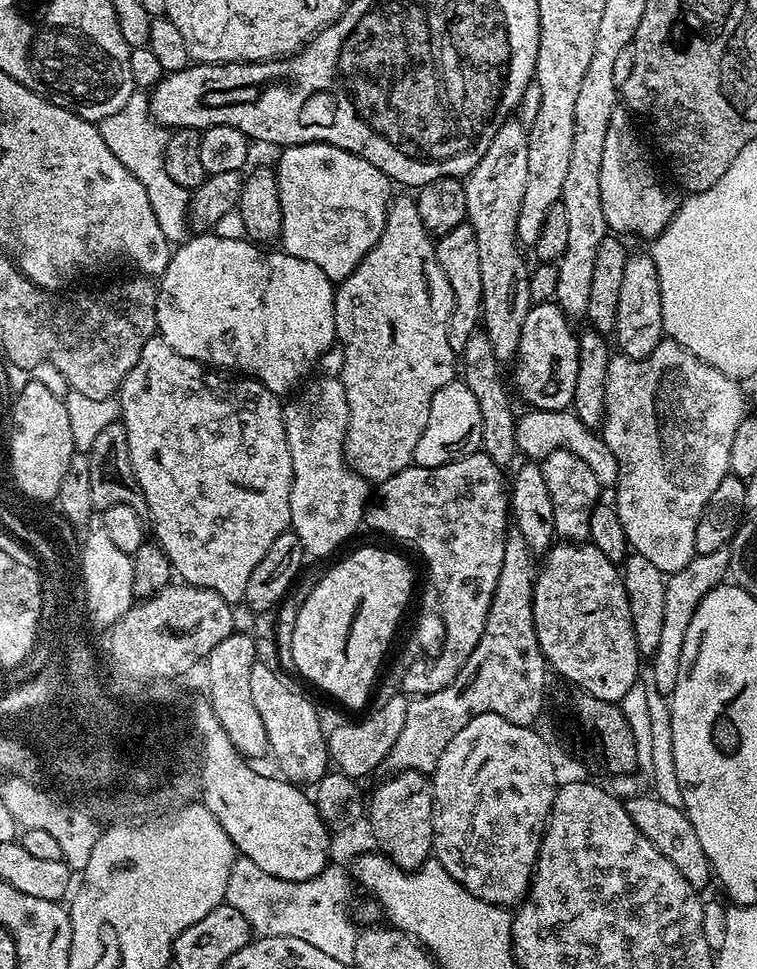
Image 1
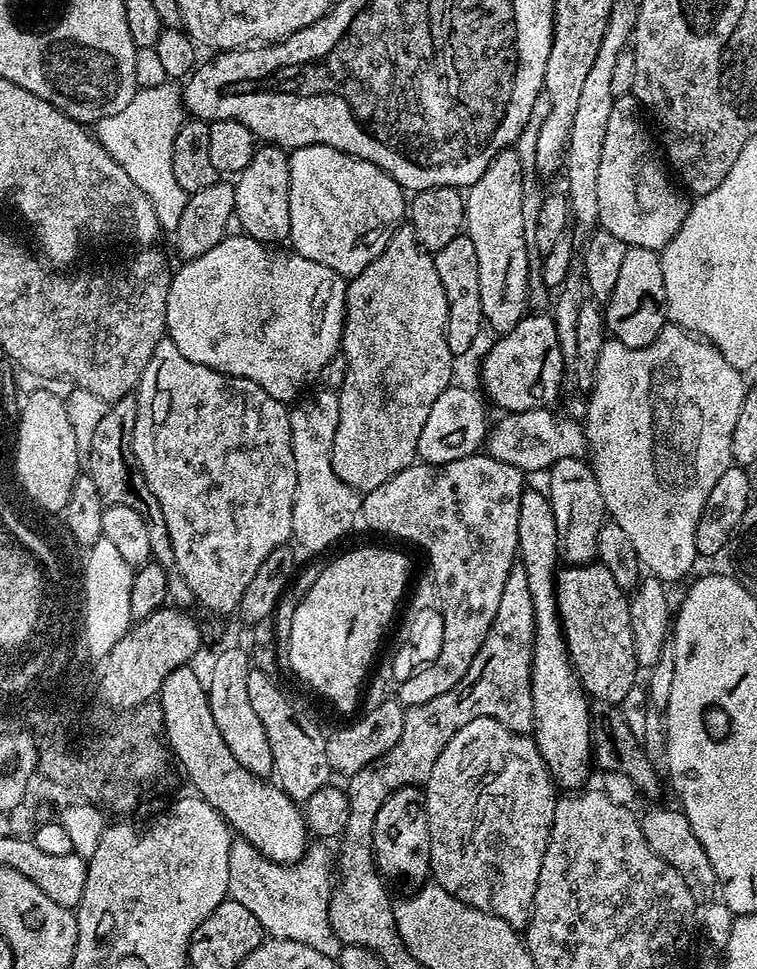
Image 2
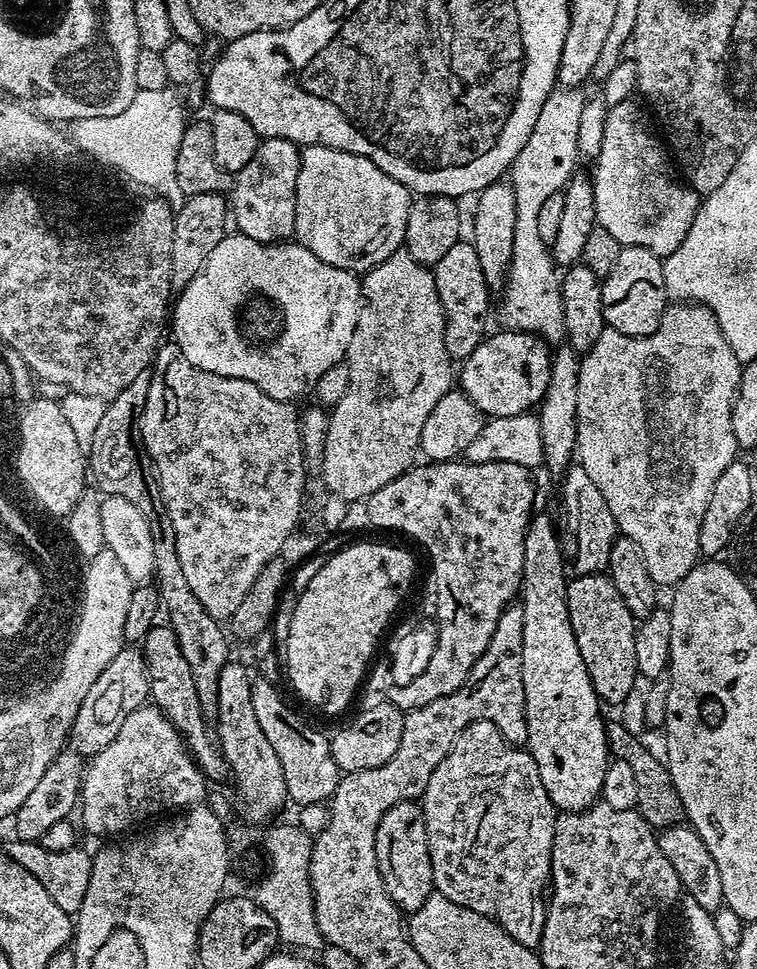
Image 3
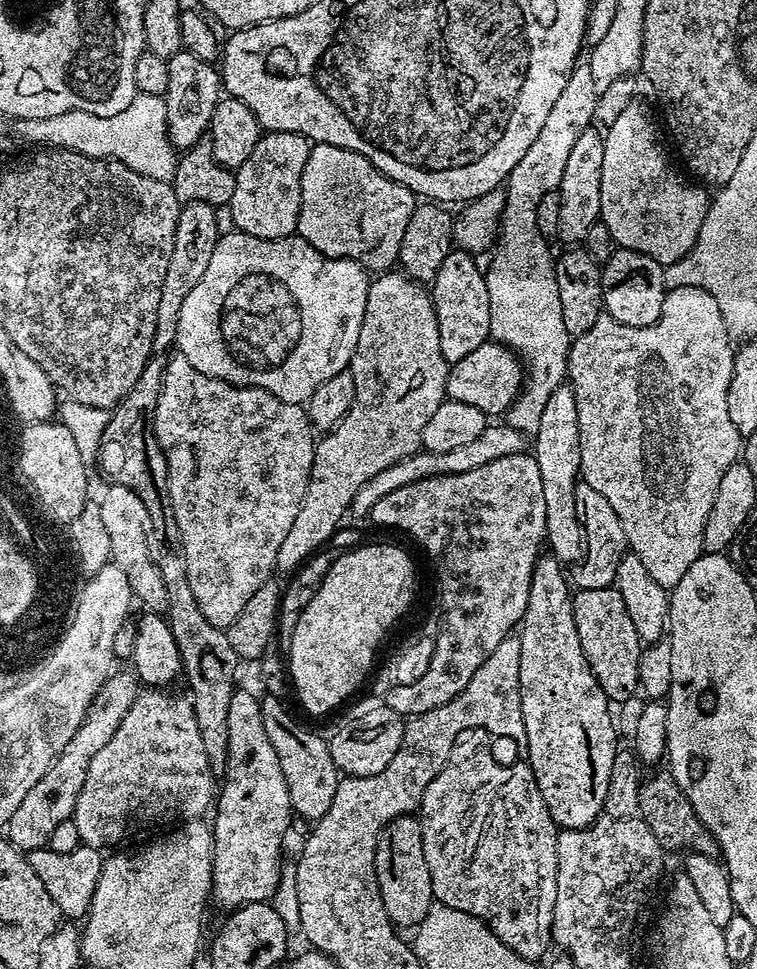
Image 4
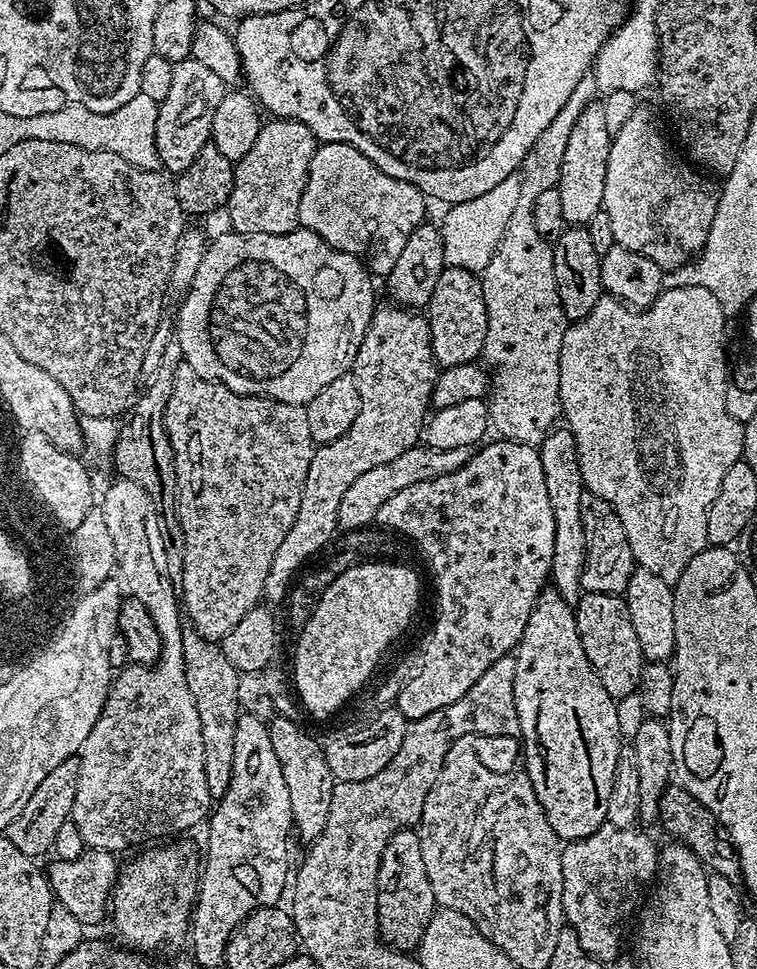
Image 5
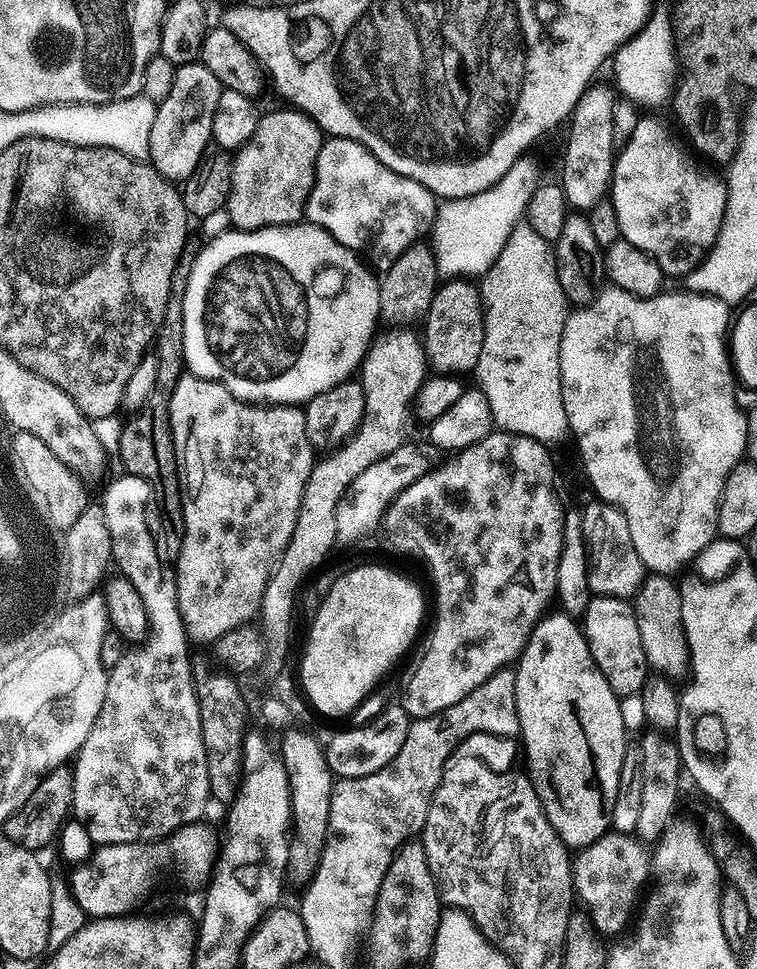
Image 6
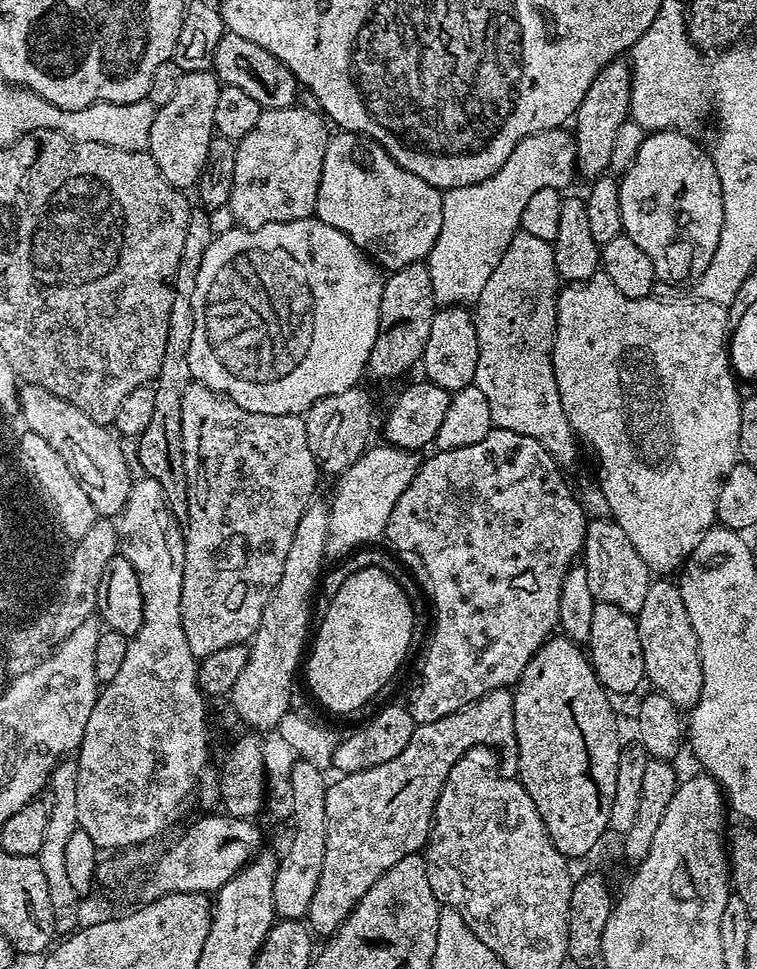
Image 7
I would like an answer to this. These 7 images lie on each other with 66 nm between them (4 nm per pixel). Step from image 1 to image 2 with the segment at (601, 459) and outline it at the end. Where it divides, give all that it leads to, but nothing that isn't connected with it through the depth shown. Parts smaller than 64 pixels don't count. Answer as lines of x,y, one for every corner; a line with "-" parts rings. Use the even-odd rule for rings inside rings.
535,408
534,410
522,410
521,412
504,412
501,420
491,425
486,437
487,455
498,458
498,462
506,462
510,466
520,469
525,474
531,472
542,473
550,469
552,464
559,459
580,459
583,460
589,455
588,439
584,433
584,425
579,419
563,420
555,416
552,408

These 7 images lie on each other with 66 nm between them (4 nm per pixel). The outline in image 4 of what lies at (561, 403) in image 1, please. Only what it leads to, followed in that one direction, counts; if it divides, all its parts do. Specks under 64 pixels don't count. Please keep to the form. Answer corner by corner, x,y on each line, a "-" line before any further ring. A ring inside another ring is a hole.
489,342
478,346
478,350
474,350
471,354
466,354
466,358
462,358
456,364
449,367
444,394
447,399
478,406
478,410
482,410
484,415
489,418
500,418
507,413
508,407
519,396
525,375
524,366
520,363
516,353
504,347
503,344

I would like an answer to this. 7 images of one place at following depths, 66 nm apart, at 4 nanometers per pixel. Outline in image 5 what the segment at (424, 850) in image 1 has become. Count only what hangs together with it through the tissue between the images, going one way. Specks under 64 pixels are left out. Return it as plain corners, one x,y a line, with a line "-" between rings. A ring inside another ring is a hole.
419,831
396,832
386,846
378,870
378,926
381,937
398,952
411,953
419,949
424,931
437,907
434,890
426,874
426,862
422,862

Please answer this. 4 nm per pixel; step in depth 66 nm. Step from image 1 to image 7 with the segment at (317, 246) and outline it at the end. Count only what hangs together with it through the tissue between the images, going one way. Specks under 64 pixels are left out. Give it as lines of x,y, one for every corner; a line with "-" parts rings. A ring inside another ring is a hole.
340,130
329,139
326,146
314,216
315,219
326,222
326,226
342,230
342,234
346,234
350,242
367,252
381,269
394,273
411,263
427,261
434,242
438,242
438,230
442,230
443,201
441,189
430,186
430,182
422,182
418,174
410,174
410,170
398,166
398,162
390,158
381,144
368,136

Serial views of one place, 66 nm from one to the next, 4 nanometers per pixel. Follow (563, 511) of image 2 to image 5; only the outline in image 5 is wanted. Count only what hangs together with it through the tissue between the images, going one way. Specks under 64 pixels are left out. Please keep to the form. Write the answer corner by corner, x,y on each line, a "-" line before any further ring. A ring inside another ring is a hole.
589,495
582,506
582,526
586,530
586,558
580,579
581,589
611,596
627,593
628,583
638,565
616,511
602,498

